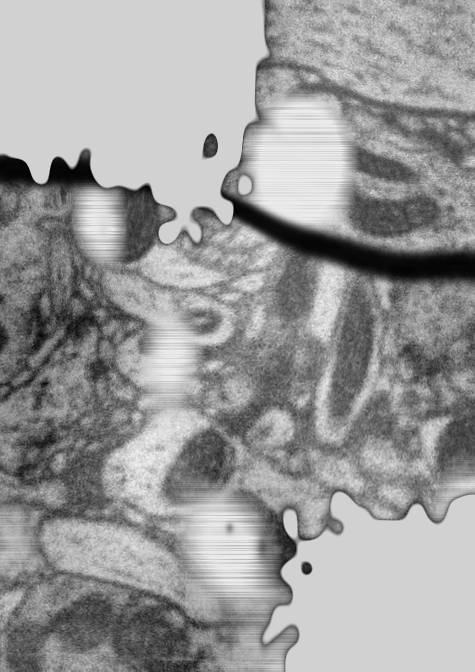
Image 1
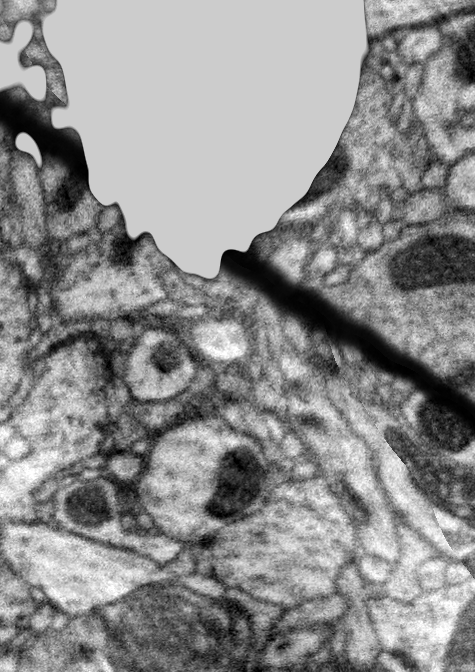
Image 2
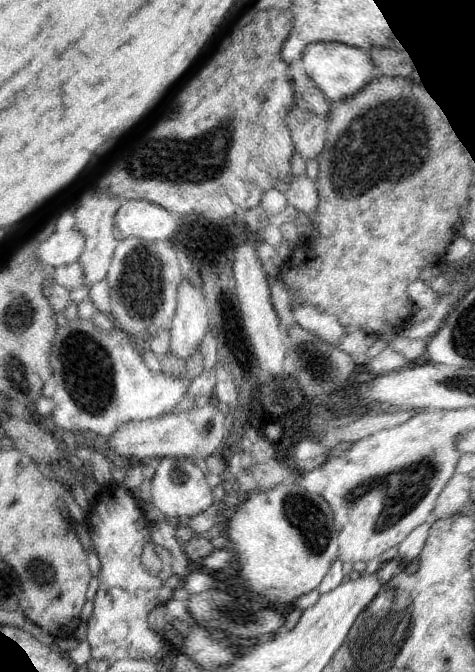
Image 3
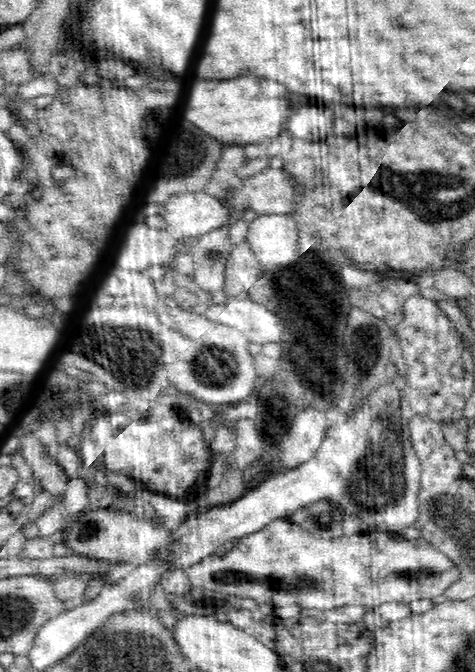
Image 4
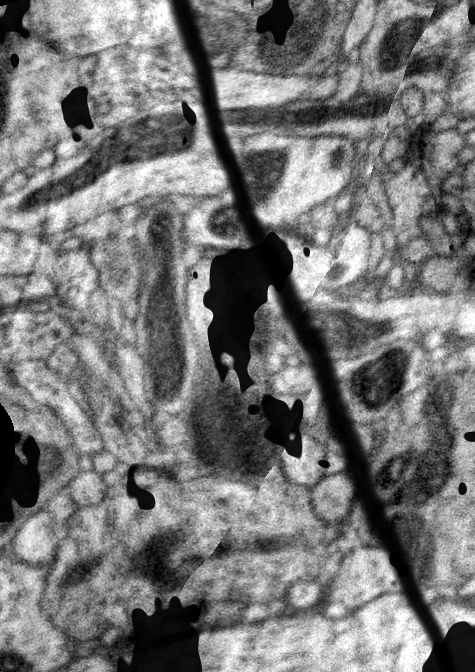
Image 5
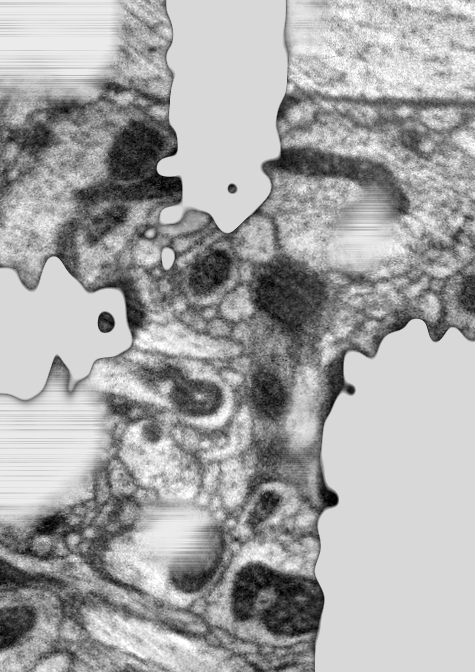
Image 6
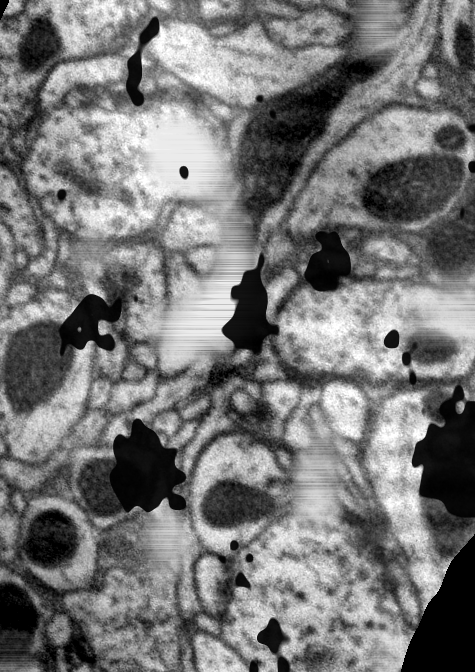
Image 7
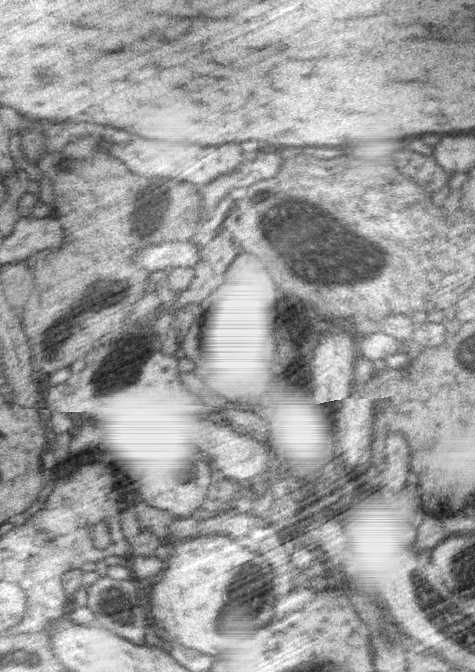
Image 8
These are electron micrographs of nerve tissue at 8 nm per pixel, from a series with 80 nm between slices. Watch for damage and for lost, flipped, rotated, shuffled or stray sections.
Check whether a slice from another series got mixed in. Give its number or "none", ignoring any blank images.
7

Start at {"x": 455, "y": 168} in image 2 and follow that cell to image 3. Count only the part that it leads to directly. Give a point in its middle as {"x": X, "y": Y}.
{"x": 336, "y": 67}

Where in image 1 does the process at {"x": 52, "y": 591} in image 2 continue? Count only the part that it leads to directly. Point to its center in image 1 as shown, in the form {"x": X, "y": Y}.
{"x": 104, "y": 550}

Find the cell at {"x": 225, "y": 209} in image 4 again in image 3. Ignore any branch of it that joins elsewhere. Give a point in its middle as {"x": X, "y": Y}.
{"x": 67, "y": 245}

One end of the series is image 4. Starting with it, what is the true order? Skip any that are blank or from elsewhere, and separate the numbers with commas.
4, 5, 6, 1, 3, 8, 2

